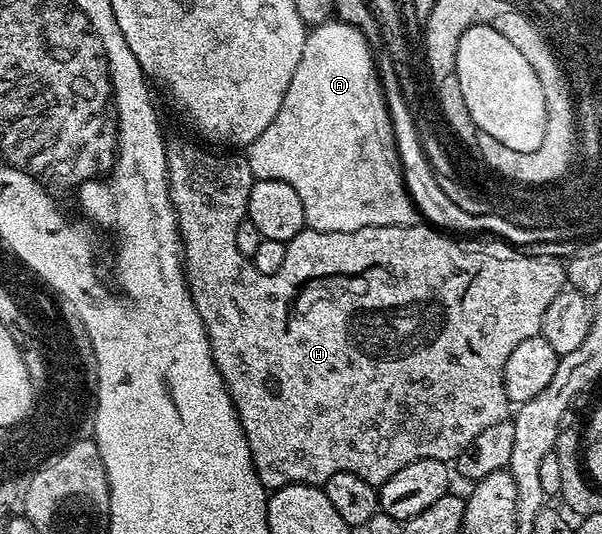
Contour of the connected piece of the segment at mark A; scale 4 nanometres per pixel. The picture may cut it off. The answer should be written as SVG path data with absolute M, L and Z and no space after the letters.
M330 22L328 24L318 24L306 35L303 54L299 58L299 66L295 66L295 74L291 74L291 86L287 86L287 94L283 94L283 106L279 114L255 138L253 143L248 145L247 159L251 166L251 174L254 180L278 180L287 182L295 194L299 194L299 202L303 202L303 214L308 227L320 232L350 232L359 230L367 226L411 226L418 223L419 213L413 204L413 199L409 197L409 192L405 188L405 177L401 171L401 159L397 153L397 135L393 133L393 120L389 117L389 108L385 105L385 93L381 90L381 82L377 78L377 65L374 53L371 51L368 42L351 26L340 22Z

